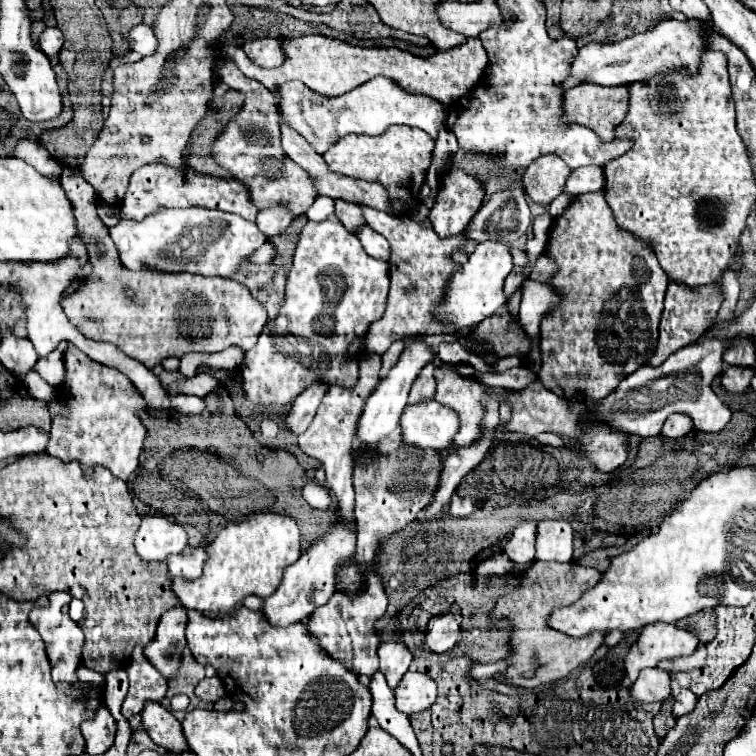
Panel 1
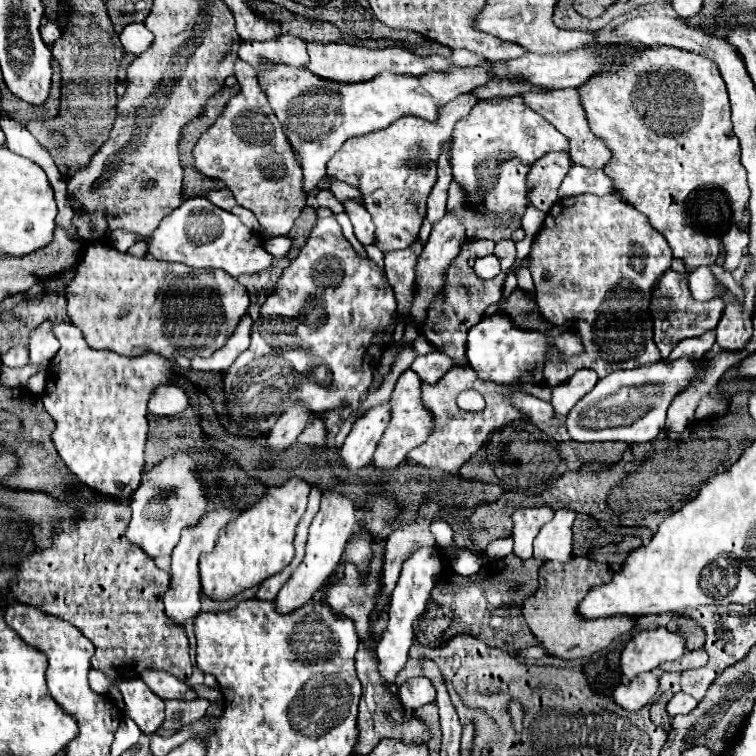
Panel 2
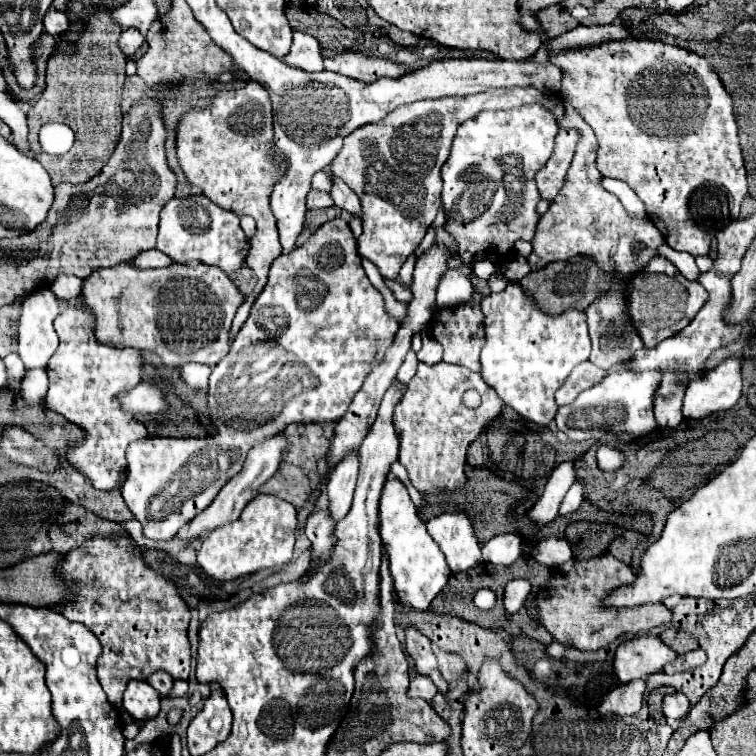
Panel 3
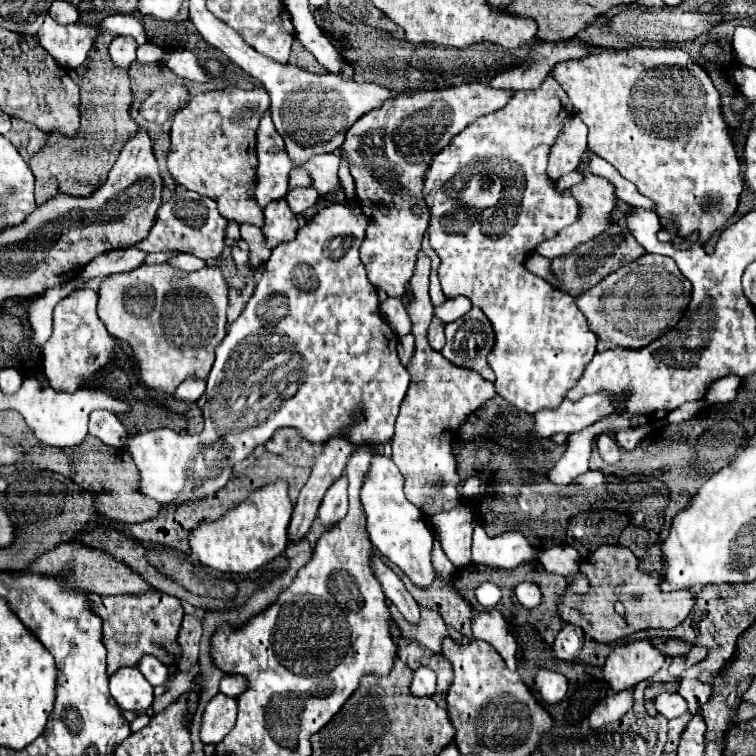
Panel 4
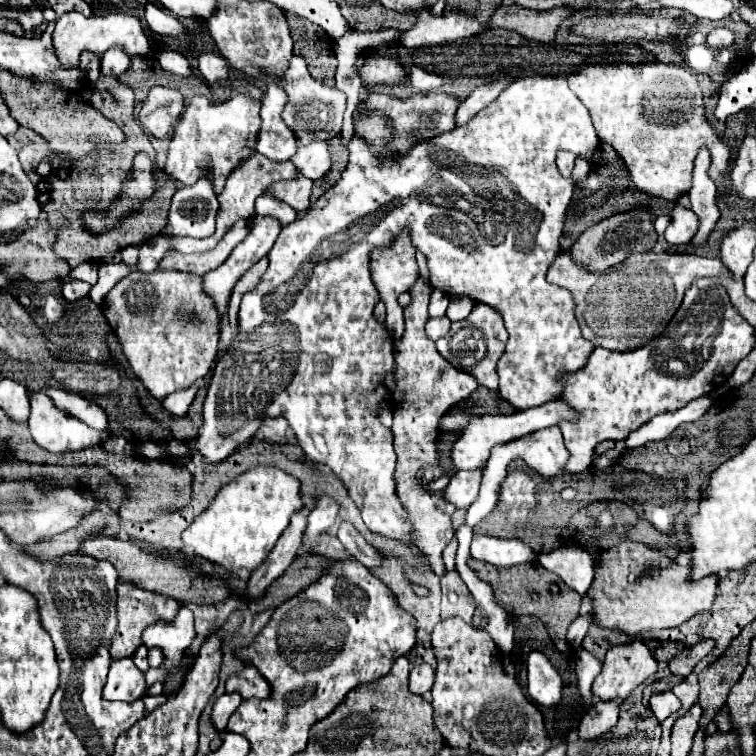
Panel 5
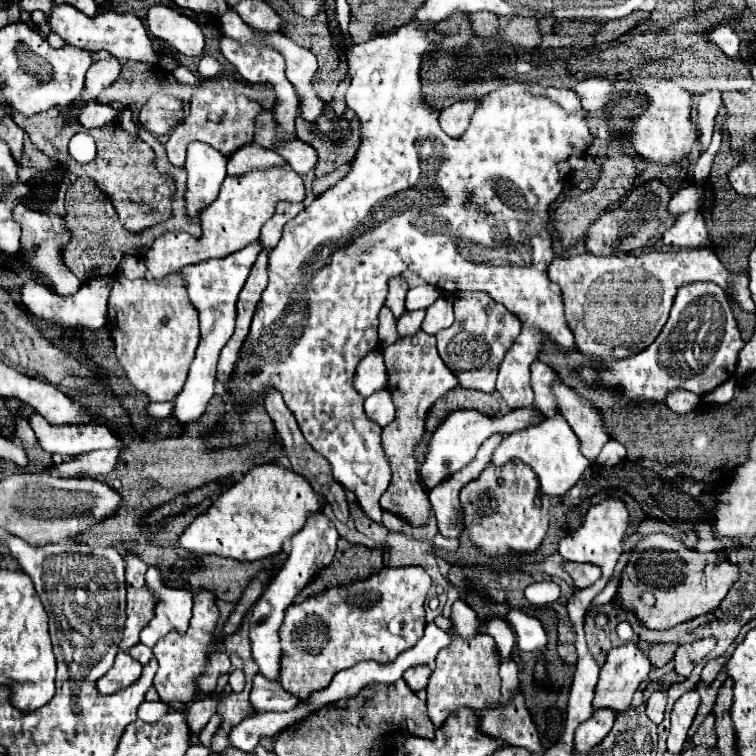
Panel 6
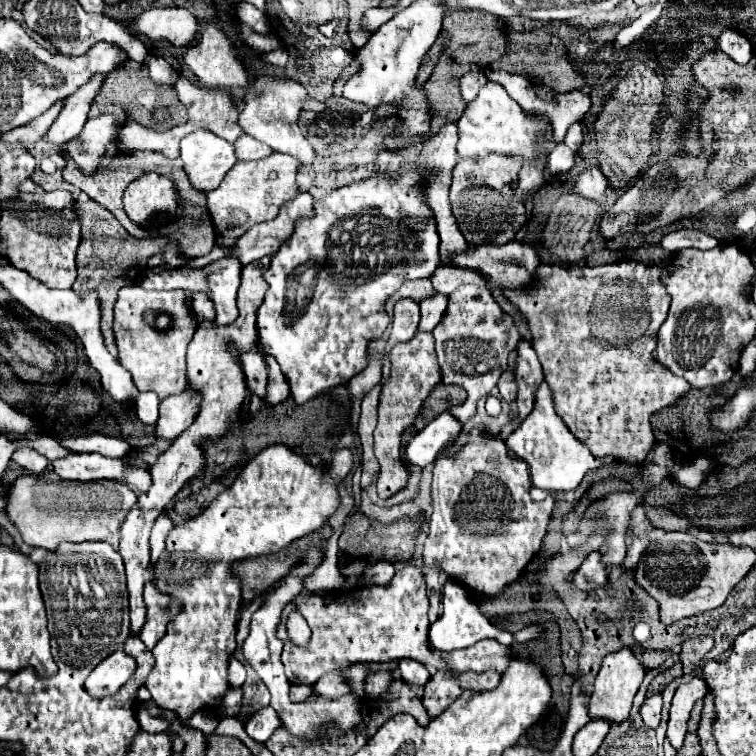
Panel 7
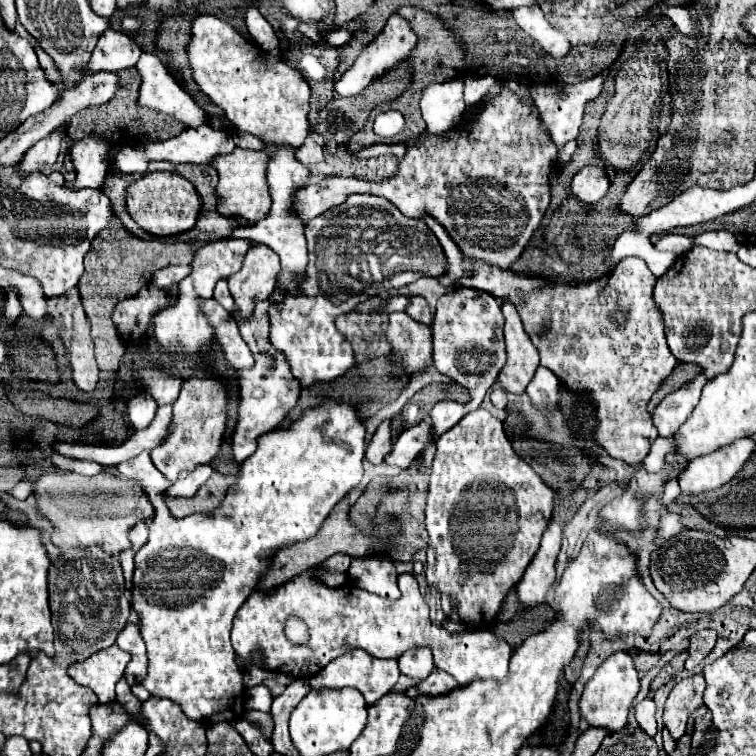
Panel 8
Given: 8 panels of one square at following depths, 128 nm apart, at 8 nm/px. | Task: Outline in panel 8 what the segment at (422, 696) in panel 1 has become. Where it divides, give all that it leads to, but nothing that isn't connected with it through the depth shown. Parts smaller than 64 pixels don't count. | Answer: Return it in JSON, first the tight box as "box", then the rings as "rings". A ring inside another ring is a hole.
{"box":[232,554,512,686],"rings":[[[334,554],[326,558],[326,562],[296,574],[290,582],[284,582],[270,592],[252,592],[234,618],[232,646],[236,654],[244,658],[248,666],[252,666],[250,654],[254,648],[260,648],[264,656],[262,662],[268,670],[282,672],[298,680],[316,676],[316,672],[322,670],[328,662],[354,648],[362,648],[376,658],[398,658],[400,672],[416,680],[424,680],[434,666],[452,674],[460,686],[486,678],[502,680],[508,674],[508,660],[512,654],[508,642],[496,638],[490,630],[450,634],[442,630],[442,626],[432,624],[428,618],[428,604],[422,598],[418,582],[412,574],[402,574],[402,596],[398,600],[384,600],[352,584],[330,588],[316,576],[318,570],[346,572],[348,564],[348,554]],[[290,616],[304,620],[308,626],[310,640],[302,646],[292,644],[284,634],[286,620]],[[414,646],[430,646],[434,652],[434,662],[430,650]]]}

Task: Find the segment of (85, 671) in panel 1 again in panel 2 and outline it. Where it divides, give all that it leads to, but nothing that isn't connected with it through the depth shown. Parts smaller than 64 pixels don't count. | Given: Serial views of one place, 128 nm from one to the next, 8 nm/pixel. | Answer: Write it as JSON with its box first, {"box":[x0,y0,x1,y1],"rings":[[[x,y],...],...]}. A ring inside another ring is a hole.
{"box":[88,669,164,734],"rings":[[[94,669],[90,670],[88,681],[92,690],[98,694],[106,695],[109,687],[112,685],[111,680],[106,678],[106,675]],[[140,678],[116,684],[124,696],[124,714],[132,718],[144,734],[152,734],[164,722],[164,700],[158,698]]]}

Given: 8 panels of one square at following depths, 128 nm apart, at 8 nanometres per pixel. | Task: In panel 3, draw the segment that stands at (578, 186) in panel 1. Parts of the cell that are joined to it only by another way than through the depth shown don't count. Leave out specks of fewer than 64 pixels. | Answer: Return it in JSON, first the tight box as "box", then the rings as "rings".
{"box":[602,178,646,216],"rings":[[[604,178],[602,184],[604,184],[604,188],[606,188],[608,192],[612,192],[612,194],[616,194],[616,196],[620,198],[622,206],[626,208],[626,212],[628,212],[630,216],[634,216],[634,214],[638,214],[638,212],[644,212],[644,214],[646,214],[646,208],[642,206],[642,200],[634,194],[634,190],[632,190],[626,182],[614,180],[614,178]]]}

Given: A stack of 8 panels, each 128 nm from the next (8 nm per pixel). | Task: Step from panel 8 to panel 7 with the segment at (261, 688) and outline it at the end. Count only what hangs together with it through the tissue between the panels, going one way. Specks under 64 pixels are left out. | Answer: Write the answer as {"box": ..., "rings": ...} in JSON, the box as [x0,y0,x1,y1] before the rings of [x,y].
{"box":[246,706,280,742],"rings":[[[264,706],[260,712],[256,712],[254,720],[246,722],[246,732],[258,742],[266,742],[278,726],[280,726],[280,720],[278,720],[278,714],[274,712],[274,708]]]}

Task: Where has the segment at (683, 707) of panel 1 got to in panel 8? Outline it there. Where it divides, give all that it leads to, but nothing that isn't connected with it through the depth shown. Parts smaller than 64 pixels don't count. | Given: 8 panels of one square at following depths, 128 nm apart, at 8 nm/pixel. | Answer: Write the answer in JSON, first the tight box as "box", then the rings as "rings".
{"box":[636,696,658,738],"rings":[[[648,696],[646,700],[642,700],[640,704],[636,704],[636,720],[640,724],[640,728],[650,736],[654,738],[658,728],[656,728],[656,704],[652,700],[652,696]]]}

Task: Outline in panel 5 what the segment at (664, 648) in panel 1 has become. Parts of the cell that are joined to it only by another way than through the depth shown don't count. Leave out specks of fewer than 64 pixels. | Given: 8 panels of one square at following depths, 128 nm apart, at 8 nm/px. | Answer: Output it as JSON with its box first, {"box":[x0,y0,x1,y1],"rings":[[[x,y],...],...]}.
{"box":[592,640,658,700],"rings":[[[642,640],[624,646],[612,646],[606,654],[604,668],[592,684],[592,694],[598,700],[626,700],[630,692],[650,678],[658,668],[652,652]]]}

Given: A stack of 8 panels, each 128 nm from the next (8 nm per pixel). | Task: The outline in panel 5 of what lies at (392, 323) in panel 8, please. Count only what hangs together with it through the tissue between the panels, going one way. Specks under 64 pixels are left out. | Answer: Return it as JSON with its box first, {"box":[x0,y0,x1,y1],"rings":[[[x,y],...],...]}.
{"box":[392,278,476,574],"rings":[[[418,278],[416,284],[410,288],[412,304],[404,308],[406,316],[406,330],[404,336],[394,342],[394,378],[396,378],[396,390],[394,390],[394,424],[392,424],[392,436],[394,436],[394,450],[398,454],[396,462],[396,494],[406,506],[406,514],[410,518],[410,524],[414,526],[414,546],[418,546],[432,564],[432,570],[436,574],[442,574],[444,562],[442,562],[442,550],[444,546],[454,538],[454,528],[450,526],[452,512],[430,512],[430,492],[424,492],[424,488],[418,488],[416,484],[416,472],[426,464],[436,464],[436,438],[438,438],[438,420],[442,414],[450,410],[460,400],[466,400],[476,390],[474,376],[456,370],[450,366],[436,350],[434,342],[426,336],[424,324],[430,318],[428,316],[428,300],[430,300],[432,286]]]}

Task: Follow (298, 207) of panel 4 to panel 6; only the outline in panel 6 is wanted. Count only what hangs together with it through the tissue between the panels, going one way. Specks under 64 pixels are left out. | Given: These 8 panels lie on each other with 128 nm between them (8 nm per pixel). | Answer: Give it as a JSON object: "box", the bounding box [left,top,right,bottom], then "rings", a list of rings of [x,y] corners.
{"box":[144,165,305,278],"rings":[[[289,165],[252,170],[240,176],[226,176],[218,198],[200,214],[204,236],[194,238],[185,236],[185,232],[166,232],[156,238],[144,258],[148,274],[152,278],[164,278],[170,272],[178,272],[186,264],[196,264],[210,258],[224,258],[232,252],[238,252],[260,236],[260,226],[274,216],[278,202],[302,202],[305,196],[301,176]]]}

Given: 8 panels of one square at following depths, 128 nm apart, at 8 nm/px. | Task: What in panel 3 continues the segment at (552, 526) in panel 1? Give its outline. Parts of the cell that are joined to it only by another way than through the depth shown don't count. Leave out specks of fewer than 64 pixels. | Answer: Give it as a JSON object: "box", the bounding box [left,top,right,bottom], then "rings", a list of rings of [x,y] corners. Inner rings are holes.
{"box":[531,478,588,568],"rings":[[[582,478],[574,480],[574,484],[570,486],[570,490],[564,496],[564,502],[560,506],[560,514],[570,514],[580,506],[580,502],[584,500],[584,494],[586,494],[586,486],[588,486],[586,480],[582,480]],[[546,538],[538,546],[534,546],[531,556],[548,568],[556,568],[572,558],[572,550],[570,550],[566,540]]]}

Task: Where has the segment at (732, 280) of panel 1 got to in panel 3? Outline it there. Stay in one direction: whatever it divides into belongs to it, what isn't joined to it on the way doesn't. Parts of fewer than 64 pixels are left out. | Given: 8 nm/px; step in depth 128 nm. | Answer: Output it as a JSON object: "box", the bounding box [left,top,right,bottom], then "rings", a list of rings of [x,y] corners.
{"box":[658,242,698,280],"rings":[[[666,242],[658,248],[658,252],[660,252],[660,256],[666,256],[686,278],[690,278],[690,280],[698,278],[698,266],[696,266],[692,254],[670,250],[670,246],[666,246]]]}

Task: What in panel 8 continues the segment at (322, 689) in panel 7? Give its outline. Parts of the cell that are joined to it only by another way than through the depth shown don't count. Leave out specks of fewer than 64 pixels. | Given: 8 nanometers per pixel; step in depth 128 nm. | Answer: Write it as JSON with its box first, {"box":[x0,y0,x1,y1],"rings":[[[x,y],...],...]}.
{"box":[310,650,400,704],"rings":[[[350,650],[342,656],[338,656],[334,662],[330,662],[328,666],[324,666],[316,676],[310,678],[310,686],[320,690],[320,688],[356,688],[364,694],[368,704],[374,704],[376,700],[380,700],[386,692],[390,692],[396,684],[400,676],[398,670],[398,662],[394,658],[370,658],[370,654],[364,654],[364,650]]]}

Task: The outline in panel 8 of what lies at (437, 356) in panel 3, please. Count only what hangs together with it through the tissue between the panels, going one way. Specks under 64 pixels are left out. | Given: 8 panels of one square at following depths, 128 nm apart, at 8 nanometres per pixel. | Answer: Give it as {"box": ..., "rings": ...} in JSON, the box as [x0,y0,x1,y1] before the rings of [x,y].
{"box":[406,296,432,324],"rings":[[[410,296],[408,298],[408,308],[406,308],[406,314],[422,324],[430,324],[432,316],[430,316],[430,308],[428,308],[428,302],[422,298],[422,296]]]}

